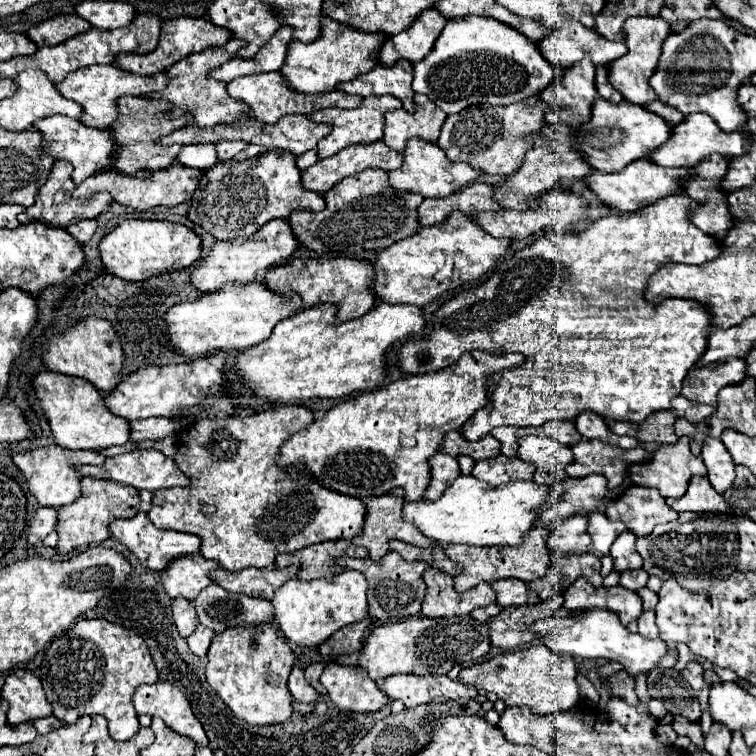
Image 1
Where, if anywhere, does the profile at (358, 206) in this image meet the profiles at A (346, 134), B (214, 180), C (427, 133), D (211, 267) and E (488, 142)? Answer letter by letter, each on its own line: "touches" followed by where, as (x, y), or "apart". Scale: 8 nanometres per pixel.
A: apart
B: touches (309, 210)
C: apart
D: touches (292, 232)
E: apart

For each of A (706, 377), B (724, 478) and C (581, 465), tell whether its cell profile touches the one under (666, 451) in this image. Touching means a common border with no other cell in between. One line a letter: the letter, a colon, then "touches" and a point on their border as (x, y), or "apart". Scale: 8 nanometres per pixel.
A: apart
B: touches (704, 464)
C: touches (636, 463)

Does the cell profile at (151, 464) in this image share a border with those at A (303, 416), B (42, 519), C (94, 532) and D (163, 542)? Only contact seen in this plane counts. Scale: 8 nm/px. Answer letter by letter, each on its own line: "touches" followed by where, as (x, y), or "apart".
A: touches (182, 473)
B: apart
C: touches (113, 480)
D: apart

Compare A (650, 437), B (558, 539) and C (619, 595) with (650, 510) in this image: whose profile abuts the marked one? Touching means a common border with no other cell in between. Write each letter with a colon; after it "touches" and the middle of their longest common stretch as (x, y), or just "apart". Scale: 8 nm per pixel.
A: apart
B: apart
C: apart

